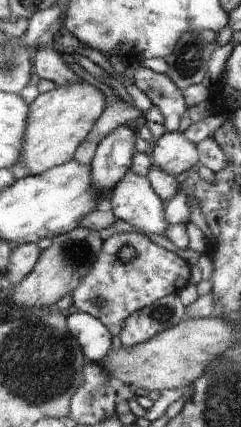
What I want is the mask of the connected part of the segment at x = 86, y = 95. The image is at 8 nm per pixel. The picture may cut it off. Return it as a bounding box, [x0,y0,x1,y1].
[17,80,105,175]

